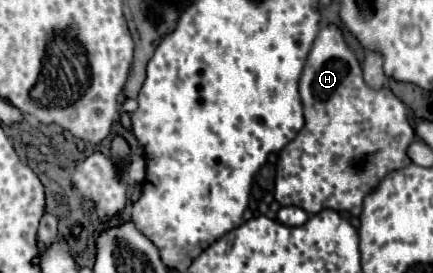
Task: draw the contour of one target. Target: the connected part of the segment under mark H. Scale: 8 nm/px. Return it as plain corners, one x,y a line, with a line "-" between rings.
327,25
319,31
299,81
299,95
303,101
305,125
297,137
281,149
277,161
275,179
275,199
281,205
295,205
315,215
323,209
351,211
351,215
361,213
363,197
391,171
407,167
411,161
407,157
407,145
413,141
415,133
407,121
405,105
391,93
389,87
373,91
365,85
361,67
353,51
343,41
337,25

